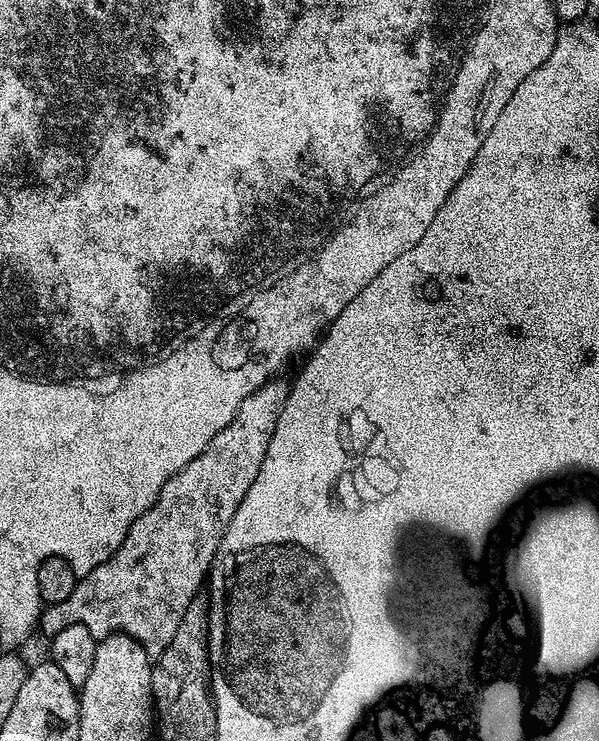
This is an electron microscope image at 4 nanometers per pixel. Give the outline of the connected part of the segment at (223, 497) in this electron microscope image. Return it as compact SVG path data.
M284 378L267 380L250 394L250 398L246 398L246 402L242 402L242 406L238 406L238 414L234 414L230 426L214 434L214 442L162 486L162 494L158 494L154 506L130 526L122 546L118 546L116 553L102 562L102 566L79 577L74 594L70 594L66 602L50 604L43 609L38 628L41 633L45 632L45 637L54 637L71 624L81 624L90 630L97 642L124 633L139 642L149 656L159 658L163 654L174 634L178 634L178 626L182 626L190 602L201 595L212 570L212 559L219 552L226 534L226 526L230 526L238 506L242 506L242 498L246 498L246 490L254 486L254 478L258 478L258 470L262 470L262 458L266 458L270 438L274 438L274 426L278 426L278 414L282 414L282 406L286 406L290 391L289 381L280 379Z

